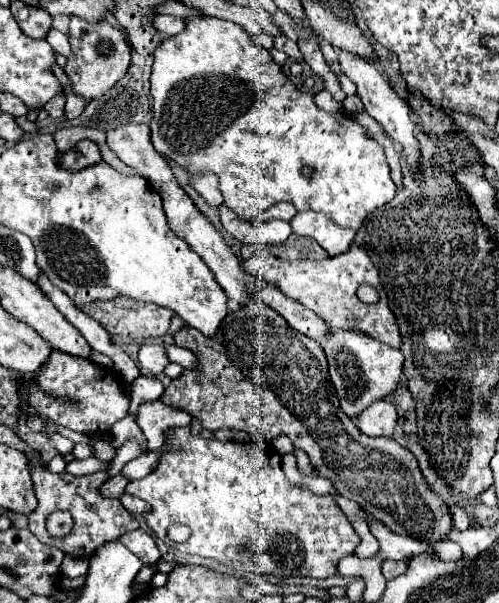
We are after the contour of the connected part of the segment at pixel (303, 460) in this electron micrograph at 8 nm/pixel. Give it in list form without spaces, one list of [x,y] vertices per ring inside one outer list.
[[[293,450],[293,454],[297,456],[297,468],[299,468],[303,474],[315,474],[313,464],[309,462],[309,456],[307,456],[303,450]]]

